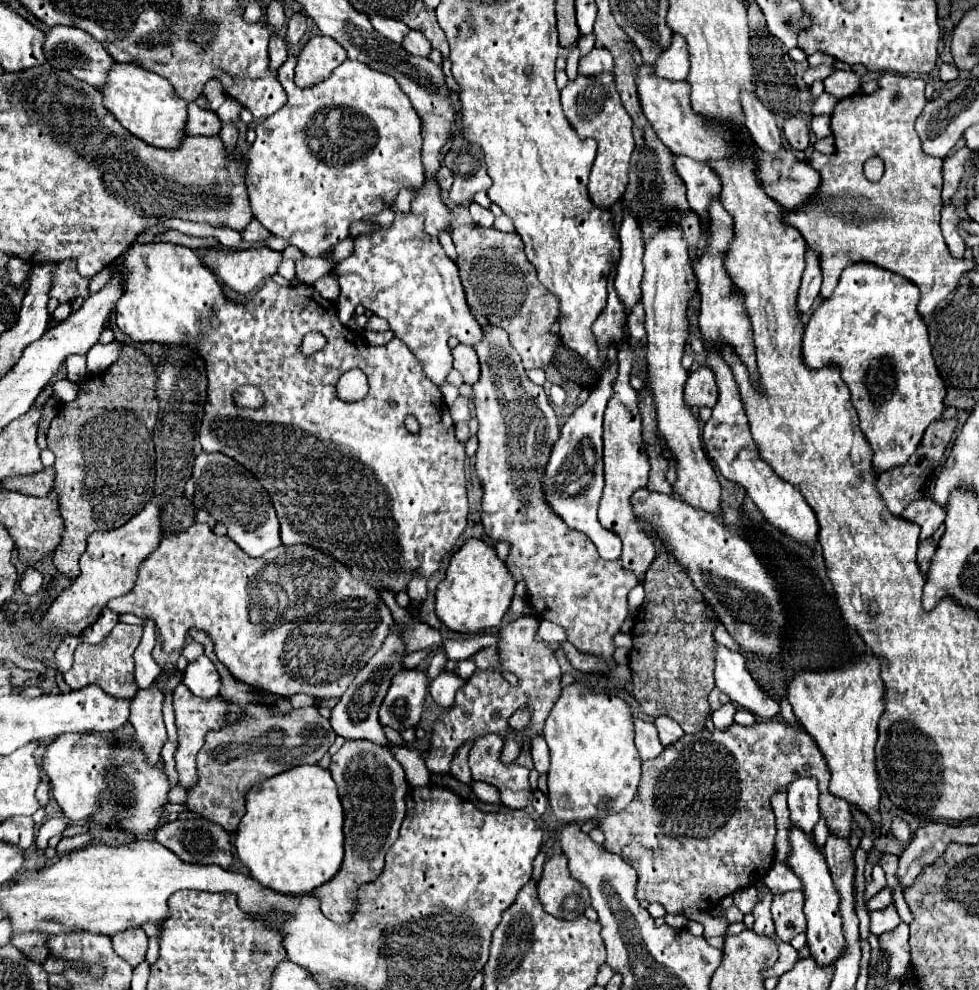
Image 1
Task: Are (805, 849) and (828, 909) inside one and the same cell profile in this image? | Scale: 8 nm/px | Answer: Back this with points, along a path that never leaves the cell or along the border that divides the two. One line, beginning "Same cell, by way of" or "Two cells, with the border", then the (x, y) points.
Same cell, by way of (825, 908)

